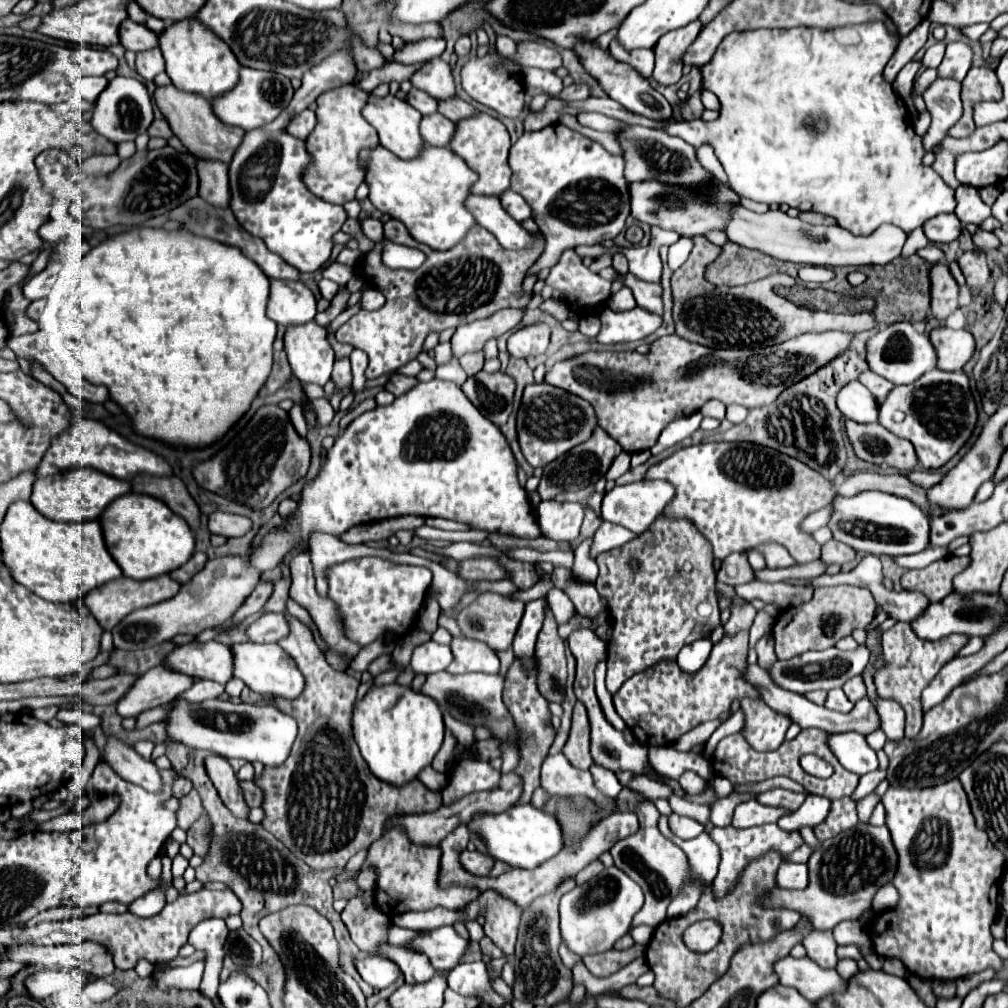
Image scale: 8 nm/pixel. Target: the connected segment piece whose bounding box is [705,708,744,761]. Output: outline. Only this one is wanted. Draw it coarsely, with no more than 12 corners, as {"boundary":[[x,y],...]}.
{"boundary":[[741,708],[721,724],[705,744],[705,757],[712,760],[718,742],[744,725]]}

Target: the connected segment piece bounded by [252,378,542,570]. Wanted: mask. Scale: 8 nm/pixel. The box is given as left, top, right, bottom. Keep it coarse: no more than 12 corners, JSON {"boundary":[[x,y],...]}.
{"boundary":[[420,382],[336,438],[278,566],[314,530],[436,516],[542,536],[516,460],[456,384]]}

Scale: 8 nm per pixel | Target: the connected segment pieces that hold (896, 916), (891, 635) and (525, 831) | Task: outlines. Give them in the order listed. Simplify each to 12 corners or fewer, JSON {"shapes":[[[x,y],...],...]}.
{"shapes":[[[958,778],[888,788],[900,900],[870,944],[922,980],[1002,958],[1006,858]],[[909,622],[883,633],[874,684],[906,710],[906,738],[920,732],[920,694],[968,638],[936,642]],[[532,804],[478,812],[468,828],[492,858],[536,868],[564,844]]]}

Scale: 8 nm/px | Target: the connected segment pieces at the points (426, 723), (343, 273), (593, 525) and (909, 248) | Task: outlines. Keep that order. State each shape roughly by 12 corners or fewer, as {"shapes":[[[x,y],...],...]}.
{"shapes":[[[372,686],[352,712],[372,774],[414,780],[444,740],[438,704]],[[332,262],[322,276],[344,286],[352,278],[352,268]],[[588,506],[582,532],[574,542],[574,548],[592,538],[600,528],[602,518]],[[922,228],[908,234],[901,256],[910,256],[928,244]]]}

